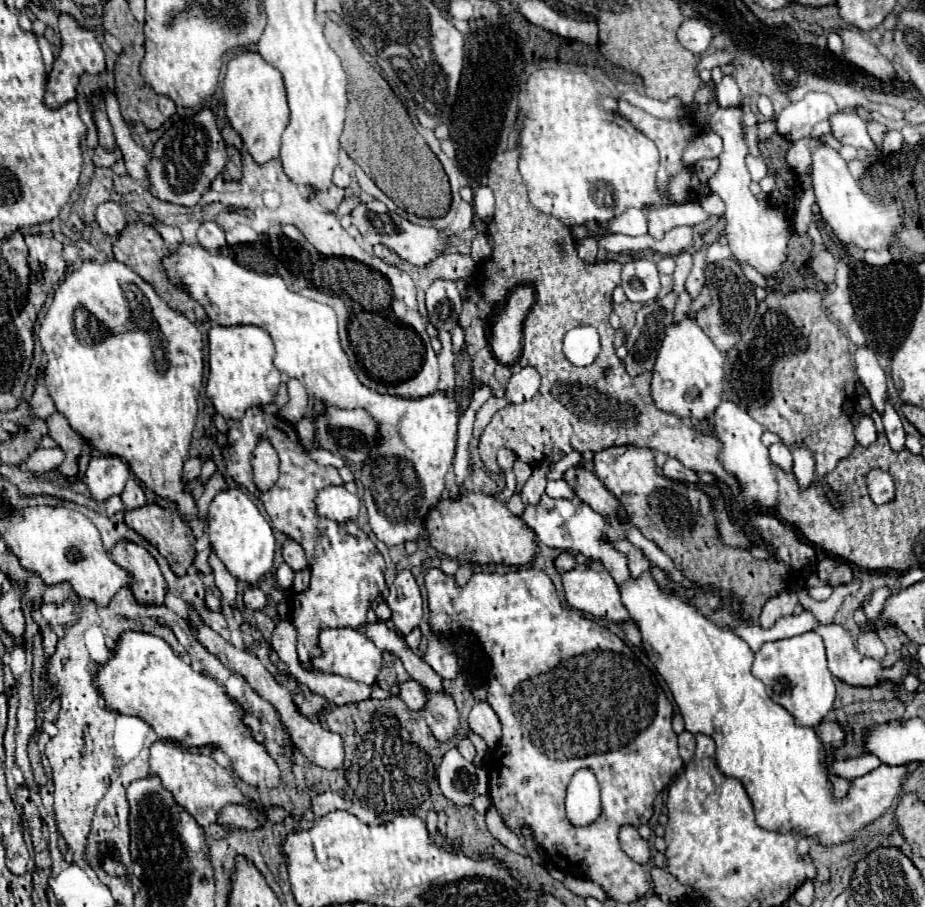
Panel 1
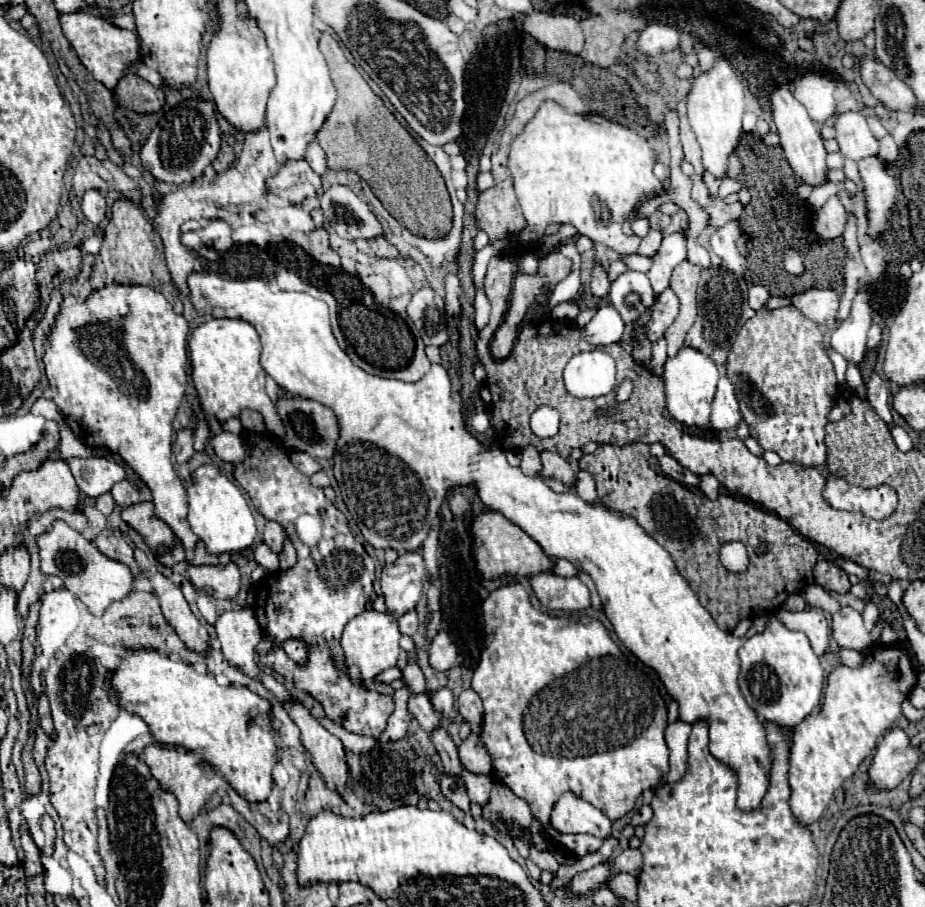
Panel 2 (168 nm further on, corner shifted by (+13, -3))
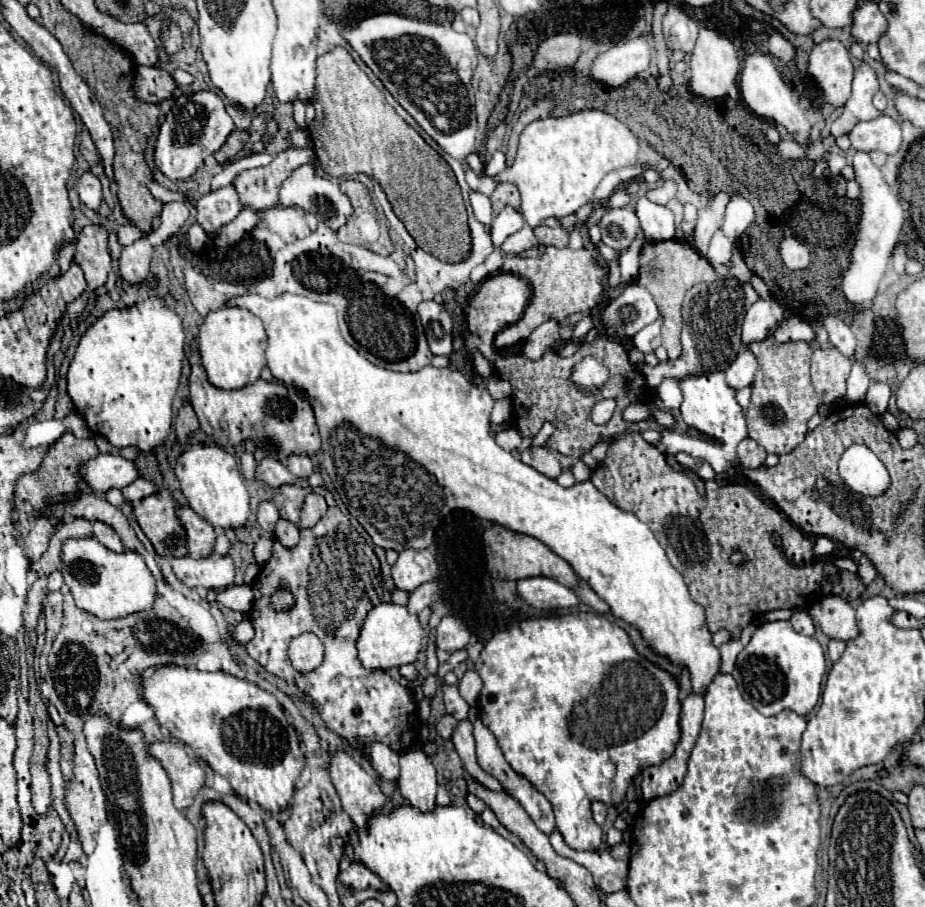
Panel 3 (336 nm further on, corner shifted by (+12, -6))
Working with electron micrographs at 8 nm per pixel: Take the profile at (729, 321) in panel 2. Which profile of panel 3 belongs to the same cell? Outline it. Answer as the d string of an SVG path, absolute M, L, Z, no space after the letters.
M719 278L711 284L693 286L683 304L683 332L681 332L681 356L677 360L659 362L659 366L643 366L641 372L651 388L657 388L663 378L679 380L683 374L707 374L715 370L727 370L741 350L741 326L745 312L759 296L749 284L737 278Z

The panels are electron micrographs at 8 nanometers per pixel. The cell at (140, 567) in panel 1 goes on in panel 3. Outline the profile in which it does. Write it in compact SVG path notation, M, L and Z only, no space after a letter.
M93 522L93 536L105 546L105 548L109 548L109 550L113 550L113 552L123 552L125 548L123 548L123 544L121 544L121 540L119 540L119 536L115 534L115 530L111 530L107 524L103 524L103 522Z

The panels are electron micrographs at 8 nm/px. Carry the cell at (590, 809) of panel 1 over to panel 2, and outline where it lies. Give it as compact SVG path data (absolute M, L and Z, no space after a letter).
M564 793L558 799L550 821L560 833L590 833L600 839L608 839L612 825L612 821L602 811L574 793Z

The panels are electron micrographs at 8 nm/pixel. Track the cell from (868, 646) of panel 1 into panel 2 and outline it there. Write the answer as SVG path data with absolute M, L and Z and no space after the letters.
M842 607L832 615L832 637L840 647L856 649L860 653L864 653L872 643L860 613L852 607Z

